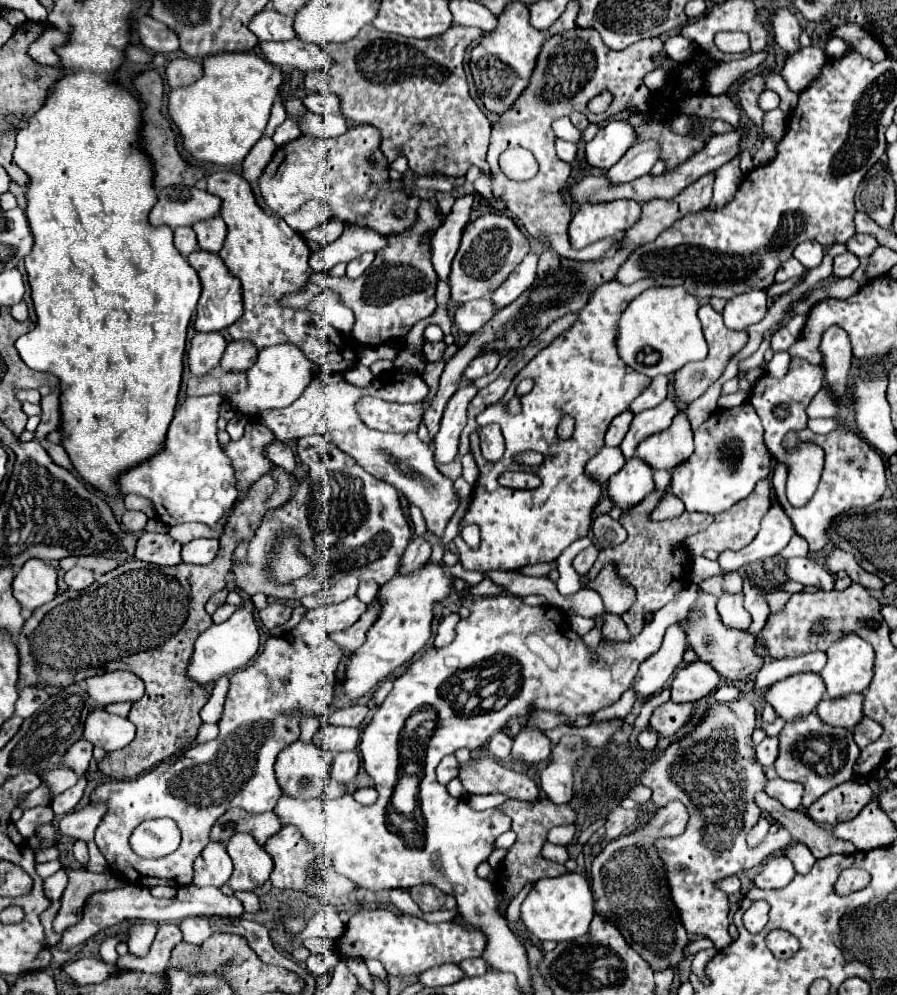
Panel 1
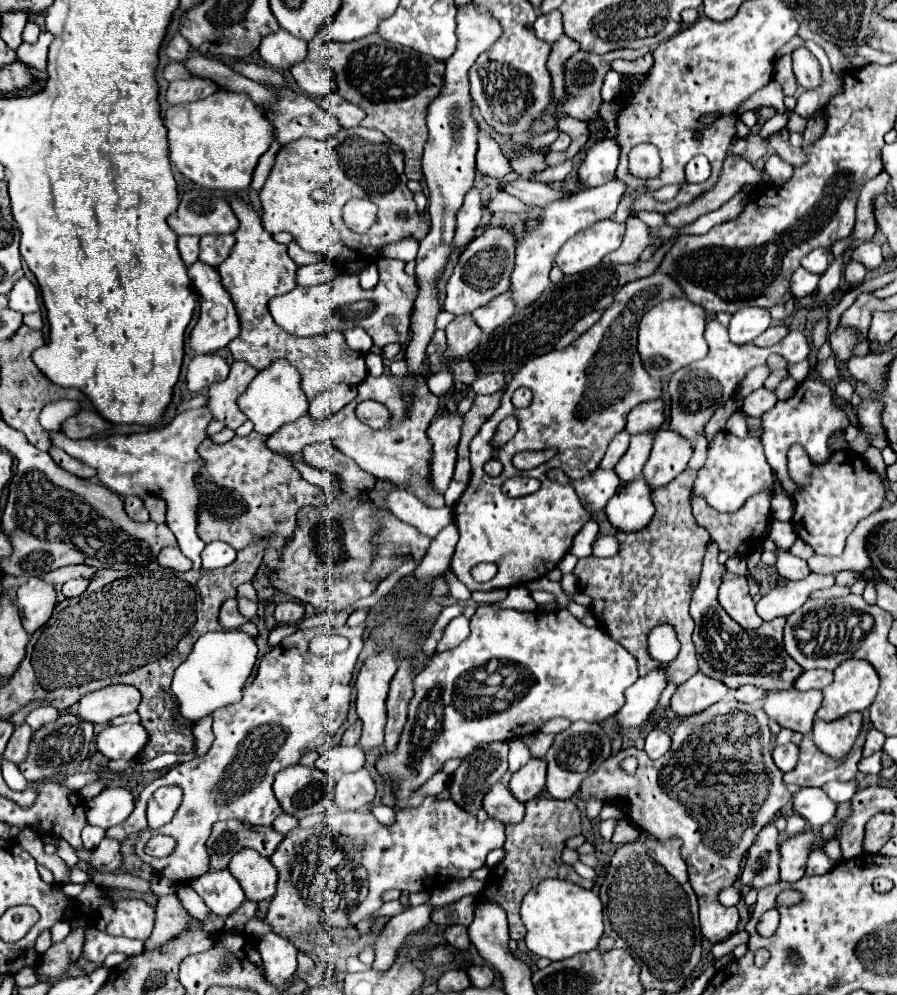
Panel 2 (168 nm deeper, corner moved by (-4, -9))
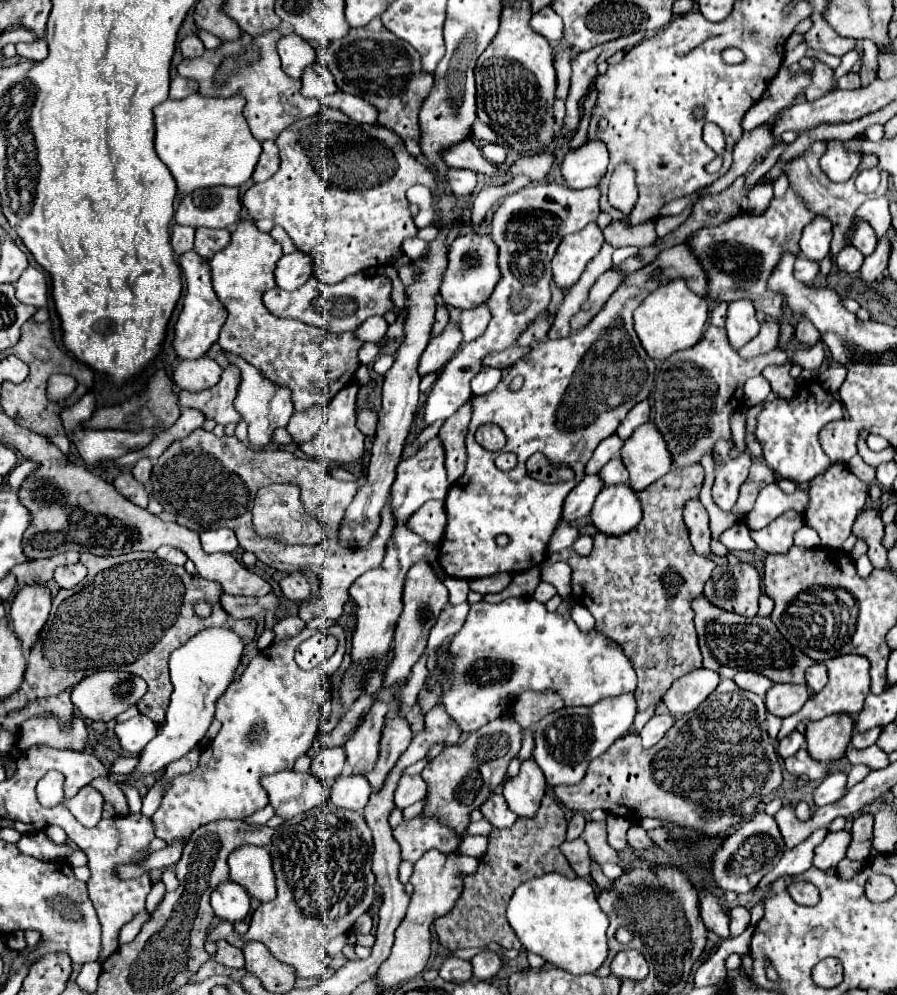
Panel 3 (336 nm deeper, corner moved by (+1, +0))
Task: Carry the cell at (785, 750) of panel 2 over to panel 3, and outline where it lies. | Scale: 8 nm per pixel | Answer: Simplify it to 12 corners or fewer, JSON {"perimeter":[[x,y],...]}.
{"perimeter":[[793,730],[779,742],[777,752],[785,758],[805,744],[805,736]]}

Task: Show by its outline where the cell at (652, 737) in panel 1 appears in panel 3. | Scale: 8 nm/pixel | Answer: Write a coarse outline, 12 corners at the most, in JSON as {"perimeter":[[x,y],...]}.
{"perimeter":[[667,712],[643,726],[639,736],[645,748],[655,746],[673,724]]}

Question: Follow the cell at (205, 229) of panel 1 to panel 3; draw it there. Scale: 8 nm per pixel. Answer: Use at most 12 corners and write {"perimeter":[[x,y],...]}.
{"perimeter":[[197,228],[193,252],[211,260],[231,240],[229,230]]}

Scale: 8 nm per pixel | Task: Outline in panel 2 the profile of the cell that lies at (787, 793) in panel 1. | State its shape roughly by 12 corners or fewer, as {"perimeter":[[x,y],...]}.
{"perimeter":[[822,789],[794,795],[794,811],[812,827],[836,813],[836,803]]}

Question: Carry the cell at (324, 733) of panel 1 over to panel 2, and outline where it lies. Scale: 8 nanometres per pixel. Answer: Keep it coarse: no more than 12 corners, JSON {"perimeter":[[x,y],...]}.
{"perimeter":[[360,747],[322,751],[316,769],[336,781],[364,767]]}

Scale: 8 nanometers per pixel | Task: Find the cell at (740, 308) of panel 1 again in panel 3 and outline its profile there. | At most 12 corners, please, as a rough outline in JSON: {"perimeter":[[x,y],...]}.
{"perimeter":[[747,300],[729,304],[725,330],[739,350],[761,322]]}

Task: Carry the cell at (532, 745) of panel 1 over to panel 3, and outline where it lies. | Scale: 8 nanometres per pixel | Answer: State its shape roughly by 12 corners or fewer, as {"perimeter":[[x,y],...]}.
{"perimeter":[[529,758],[503,784],[517,816],[535,816],[545,794],[543,772]]}

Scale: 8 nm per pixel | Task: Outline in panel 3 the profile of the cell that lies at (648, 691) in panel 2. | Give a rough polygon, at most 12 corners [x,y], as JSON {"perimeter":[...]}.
{"perimeter":[[635,694],[561,708],[535,724],[547,784],[577,784],[625,736]]}

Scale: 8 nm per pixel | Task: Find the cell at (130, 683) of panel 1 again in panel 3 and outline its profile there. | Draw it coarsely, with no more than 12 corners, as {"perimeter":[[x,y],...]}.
{"perimeter":[[97,672],[73,688],[85,718],[107,722],[147,684],[129,672]]}

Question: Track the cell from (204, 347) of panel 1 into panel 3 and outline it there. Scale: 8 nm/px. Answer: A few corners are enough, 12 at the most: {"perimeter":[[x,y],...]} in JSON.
{"perimeter":[[209,358],[181,360],[173,380],[199,392],[219,382],[221,366]]}

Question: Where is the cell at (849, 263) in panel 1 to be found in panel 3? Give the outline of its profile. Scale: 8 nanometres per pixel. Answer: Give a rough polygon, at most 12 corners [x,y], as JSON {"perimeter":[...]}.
{"perimeter":[[847,246],[837,256],[843,272],[855,274],[865,256],[857,248]]}

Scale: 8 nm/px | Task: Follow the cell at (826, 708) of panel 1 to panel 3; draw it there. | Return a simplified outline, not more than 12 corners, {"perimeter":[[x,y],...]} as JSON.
{"perimeter":[[849,714],[809,722],[805,742],[819,762],[843,758],[853,734]]}

